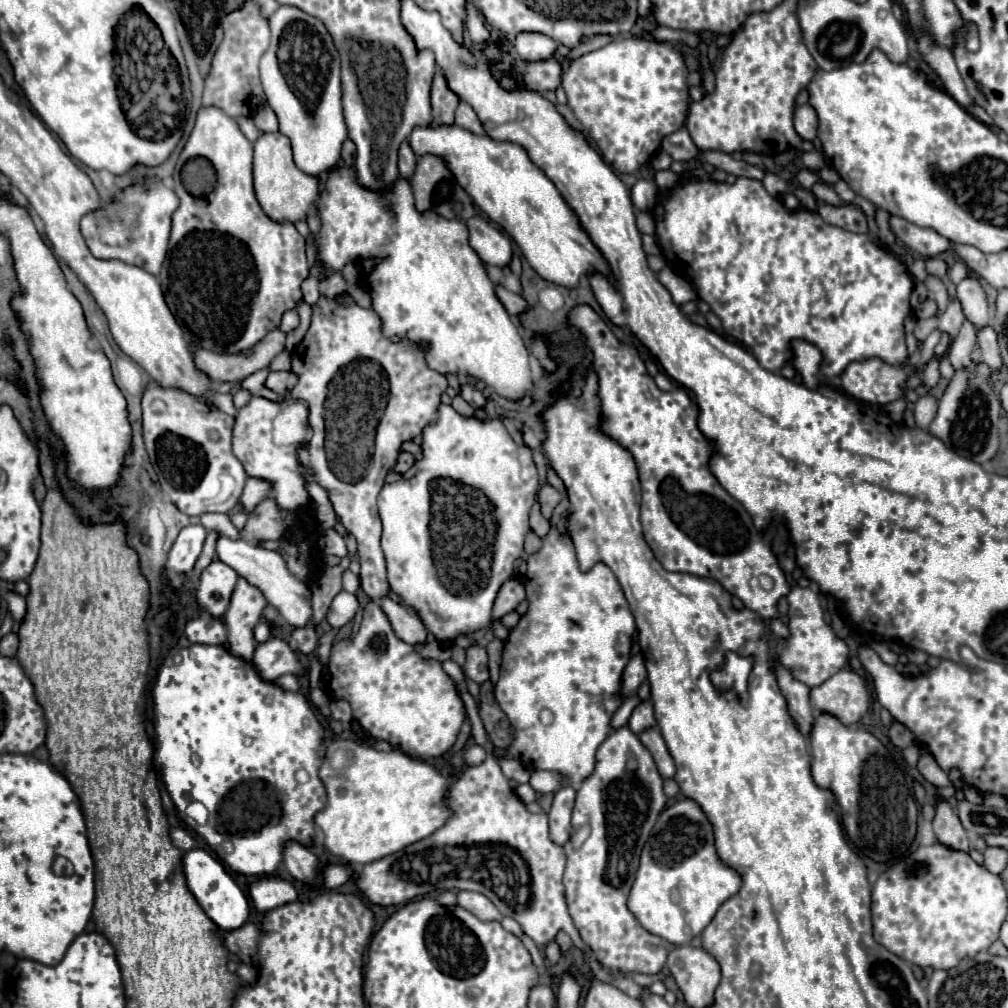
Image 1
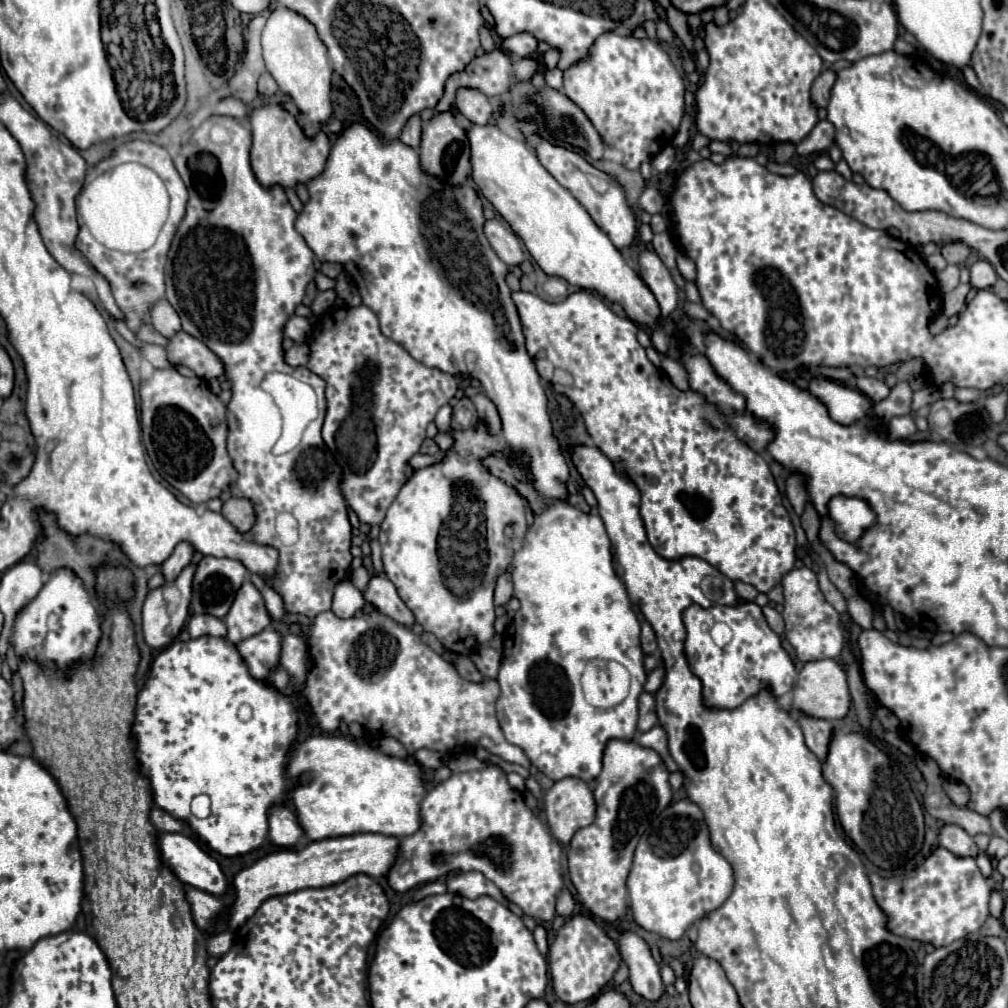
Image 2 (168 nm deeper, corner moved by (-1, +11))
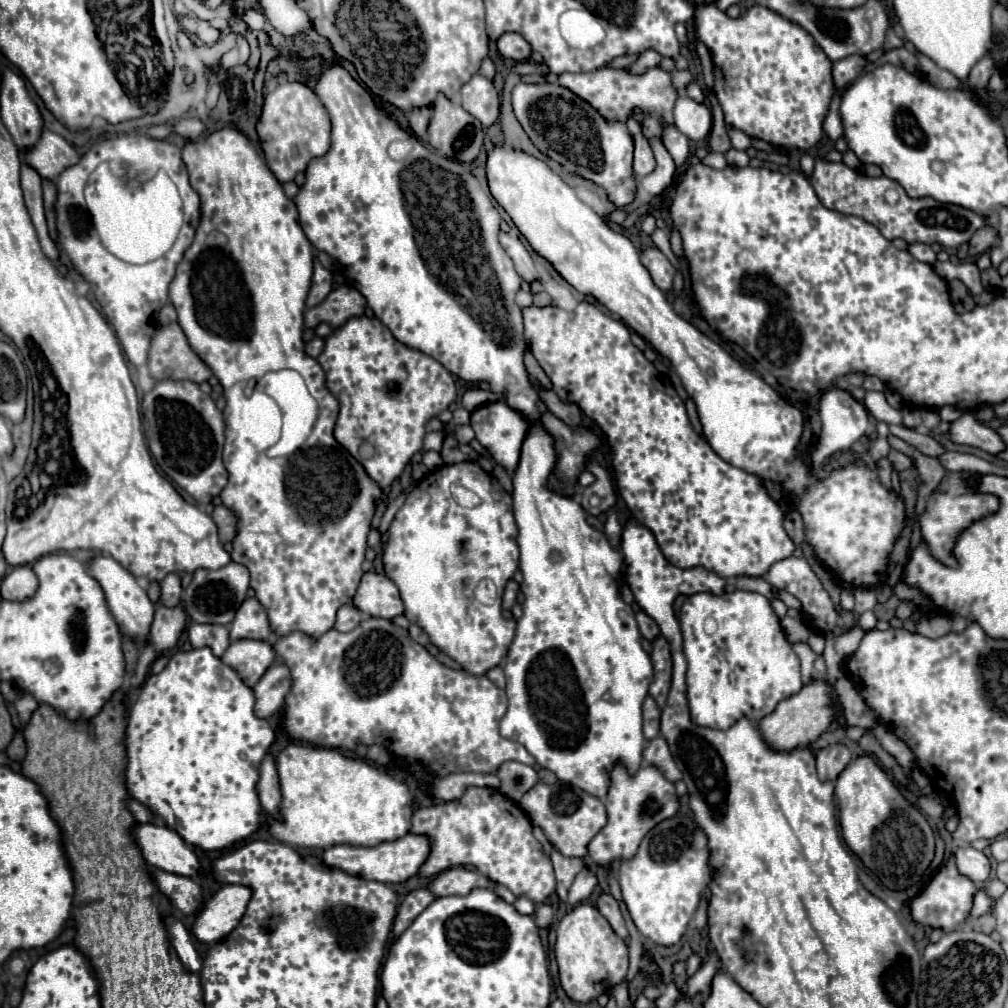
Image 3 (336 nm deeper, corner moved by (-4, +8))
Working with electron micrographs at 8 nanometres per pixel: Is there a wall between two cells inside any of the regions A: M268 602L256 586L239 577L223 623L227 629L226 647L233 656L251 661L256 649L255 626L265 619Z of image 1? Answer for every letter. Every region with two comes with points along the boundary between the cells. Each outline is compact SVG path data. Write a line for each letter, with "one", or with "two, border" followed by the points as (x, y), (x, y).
A: one

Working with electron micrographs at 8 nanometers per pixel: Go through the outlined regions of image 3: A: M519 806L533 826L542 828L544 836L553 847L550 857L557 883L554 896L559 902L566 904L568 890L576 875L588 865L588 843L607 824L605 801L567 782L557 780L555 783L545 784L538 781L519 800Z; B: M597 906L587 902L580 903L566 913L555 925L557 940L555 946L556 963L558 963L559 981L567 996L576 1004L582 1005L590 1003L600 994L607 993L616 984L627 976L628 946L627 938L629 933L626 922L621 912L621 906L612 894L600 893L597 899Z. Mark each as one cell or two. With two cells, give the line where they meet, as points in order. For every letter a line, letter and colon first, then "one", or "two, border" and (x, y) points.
A: two, border (553, 849), (556, 849), (566, 857), (581, 857), (585, 859)
B: two, border (596, 906), (596, 909), (613, 931), (625, 941)

